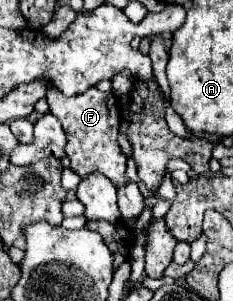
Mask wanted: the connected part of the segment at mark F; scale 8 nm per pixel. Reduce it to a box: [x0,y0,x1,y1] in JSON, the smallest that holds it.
[46,86,128,188]

